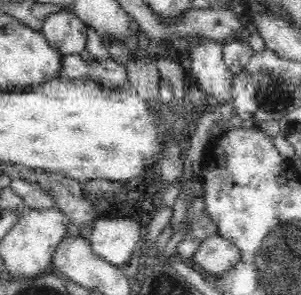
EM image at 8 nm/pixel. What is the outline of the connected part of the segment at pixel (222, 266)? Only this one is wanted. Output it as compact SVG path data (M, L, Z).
M216 234L204 239L187 263L200 272L219 277L240 260L240 250L232 240Z

